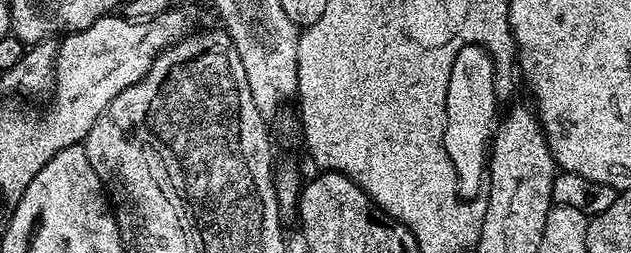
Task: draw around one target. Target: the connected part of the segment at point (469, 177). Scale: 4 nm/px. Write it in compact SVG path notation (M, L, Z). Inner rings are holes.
M465 45L459 51L459 55L455 55L455 63L451 67L451 79L447 83L445 130L443 131L443 143L451 163L455 167L457 192L461 194L462 198L473 199L482 192L483 182L487 177L489 150L495 126L499 121L499 113L497 117L497 104L499 104L499 98L497 95L497 78L495 76L495 58L493 54L487 52L482 45Z

